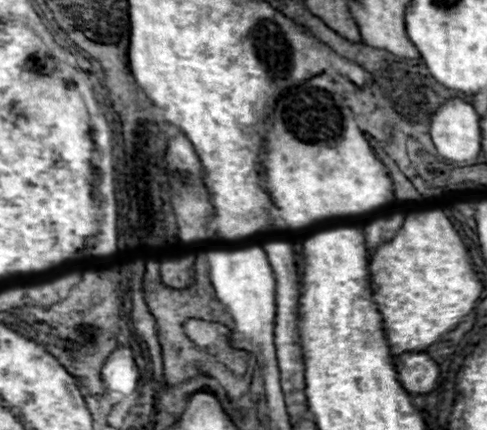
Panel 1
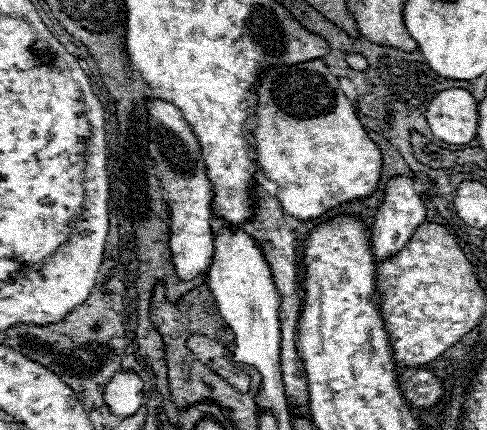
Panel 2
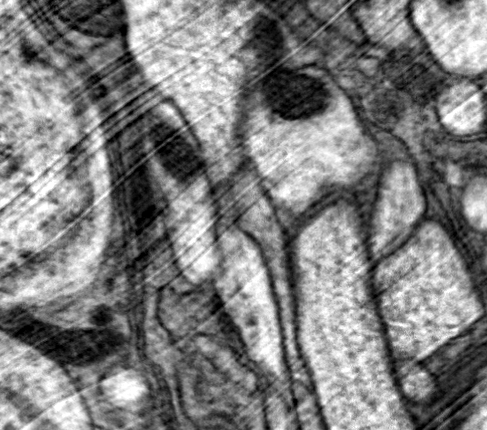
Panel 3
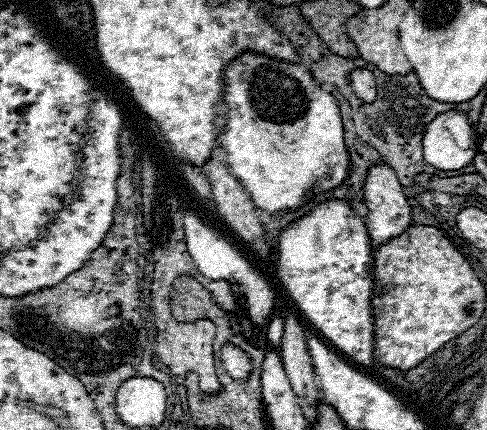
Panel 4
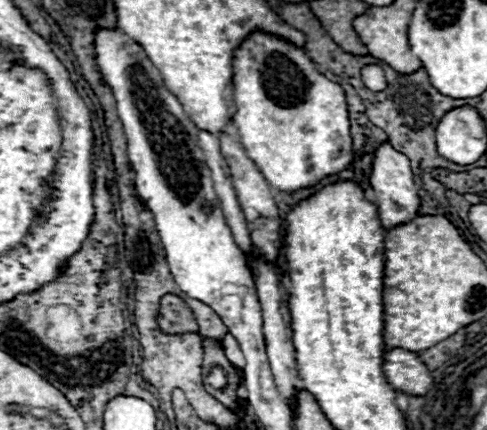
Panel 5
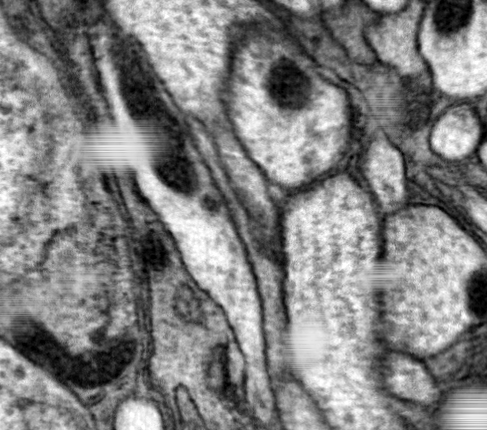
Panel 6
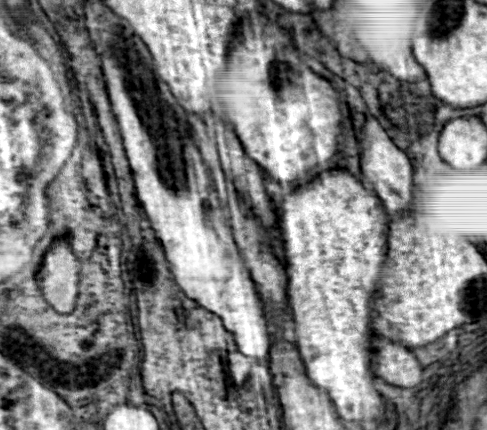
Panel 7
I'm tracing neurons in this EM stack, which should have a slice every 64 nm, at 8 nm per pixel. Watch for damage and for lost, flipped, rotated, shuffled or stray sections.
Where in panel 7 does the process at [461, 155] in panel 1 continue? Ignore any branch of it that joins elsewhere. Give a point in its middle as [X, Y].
[466, 144]

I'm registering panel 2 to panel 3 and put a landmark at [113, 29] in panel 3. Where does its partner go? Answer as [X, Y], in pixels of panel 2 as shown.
[116, 25]

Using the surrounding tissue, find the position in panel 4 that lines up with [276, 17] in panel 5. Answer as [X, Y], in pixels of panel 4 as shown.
[267, 26]

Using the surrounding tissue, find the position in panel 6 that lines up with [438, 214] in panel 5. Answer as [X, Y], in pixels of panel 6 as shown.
[430, 204]

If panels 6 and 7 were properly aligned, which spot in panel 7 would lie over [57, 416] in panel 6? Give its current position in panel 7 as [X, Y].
[42, 417]

